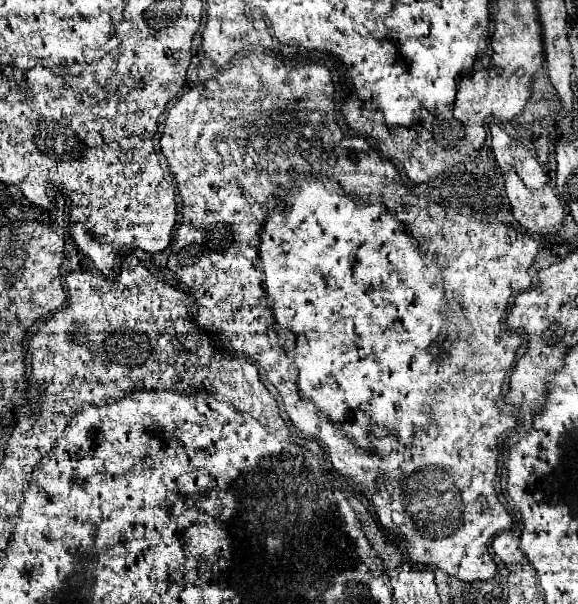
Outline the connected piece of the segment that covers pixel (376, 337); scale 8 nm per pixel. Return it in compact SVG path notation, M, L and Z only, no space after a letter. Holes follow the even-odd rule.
M264 53L237 55L231 63L220 69L214 67L211 59L206 57L206 61L208 65L194 67L192 73L190 73L189 65L184 89L190 79L192 79L192 89L186 91L184 97L176 103L176 129L166 129L162 135L162 141L164 141L162 153L168 161L172 177L178 183L178 191L182 199L182 223L174 235L168 263L172 271L182 273L180 281L190 287L190 293L194 297L192 305L196 309L196 315L194 315L196 323L208 329L212 335L216 335L226 351L244 355L252 363L256 363L260 379L267 388L275 387L275 393L279 393L282 397L284 409L288 417L292 419L292 423L296 425L296 429L323 442L336 471L350 475L350 479L360 487L360 491L372 503L380 524L406 541L410 559L412 555L422 555L422 549L426 549L430 541L438 541L438 547L428 545L426 561L422 561L424 565L436 565L438 569L442 569L448 575L458 577L460 581L492 579L496 575L496 563L488 551L488 543L492 541L492 537L496 537L498 533L510 531L512 527L512 517L502 507L492 487L492 481L496 477L496 461L498 461L498 437L514 427L514 413L510 413L514 409L502 403L504 399L502 383L506 379L506 373L514 365L516 351L522 345L522 337L506 329L502 319L508 313L510 299L516 293L526 291L532 283L528 269L538 253L538 241L530 237L530 233L514 225L478 219L474 215L464 215L464 211L454 211L454 207L442 207L428 199L422 199L424 189L432 186L432 181L425 183L425 187L420 185L421 191L417 193L404 187L403 181L400 181L398 169L390 161L380 159L380 155L370 147L366 139L352 137L352 131L348 129L336 101L332 99L334 85L330 79L330 71L326 67L306 65L300 69L300 73L290 73L288 67L280 59L274 59ZM284 193L288 193L284 203L278 203L276 209L270 211L272 207L270 201L276 201Z

